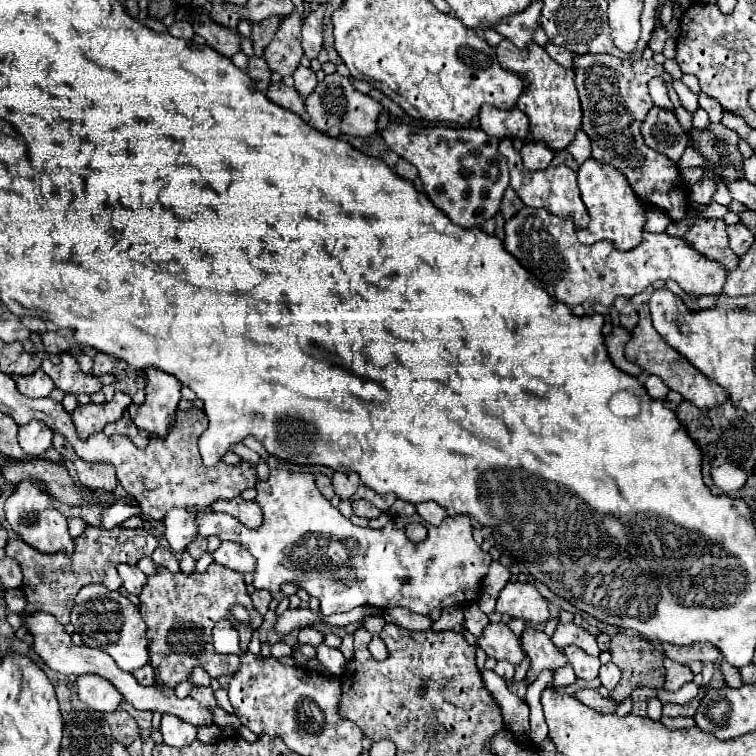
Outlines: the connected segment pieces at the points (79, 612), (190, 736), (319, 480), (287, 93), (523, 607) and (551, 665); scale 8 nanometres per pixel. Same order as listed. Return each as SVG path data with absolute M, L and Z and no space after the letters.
M86 585L78 591L76 603L72 607L74 631L82 635L86 647L96 647L106 651L122 671L136 671L148 663L148 649L146 649L146 625L140 617L140 611L126 595L120 591L108 591L102 585Z
M162 715L162 727L160 727L160 733L164 737L164 743L166 745L172 745L172 747L186 747L190 745L194 739L196 739L196 727L174 717L174 715Z
M318 475L318 477L316 477L316 485L318 485L320 493L322 493L326 499L332 499L332 497L334 497L334 489L332 489L332 481L330 481L330 477L326 477L326 475Z
M280 81L280 83L272 83L272 85L268 87L268 91L266 91L266 97L268 97L272 103L276 103L276 105L280 105L280 107L284 107L284 109L296 113L296 115L300 115L304 121L308 119L306 107L304 107L304 99L298 95L296 89L286 87L282 81Z
M508 583L496 603L498 613L508 613L510 617L524 619L532 625L542 625L548 621L548 601L530 583Z
M528 627L522 633L522 649L532 661L532 669L528 673L528 679L536 679L542 669L558 669L568 663L566 655L550 641L550 637L542 629Z

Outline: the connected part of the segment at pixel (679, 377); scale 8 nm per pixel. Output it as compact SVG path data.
M646 305L640 311L640 321L638 321L636 329L632 331L632 339L626 343L626 357L632 363L638 363L638 367L642 367L642 371L646 371L650 375L658 375L670 391L680 393L686 401L692 401L698 407L712 407L712 405L728 401L728 395L724 393L722 387L718 387L718 385L710 383L706 377L702 377L702 373L696 367L690 367L690 363L676 349L670 349L668 343L656 333Z

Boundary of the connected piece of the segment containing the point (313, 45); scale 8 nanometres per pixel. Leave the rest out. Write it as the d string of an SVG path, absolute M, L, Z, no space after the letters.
M320 5L312 11L302 23L302 47L308 59L316 59L322 51L322 19L324 19L326 5Z

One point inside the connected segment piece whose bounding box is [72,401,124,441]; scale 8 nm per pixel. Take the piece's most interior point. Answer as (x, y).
(90, 418)

